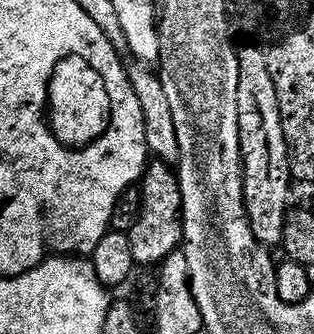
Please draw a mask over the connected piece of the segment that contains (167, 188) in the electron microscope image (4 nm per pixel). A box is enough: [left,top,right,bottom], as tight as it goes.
[127,161,185,268]

